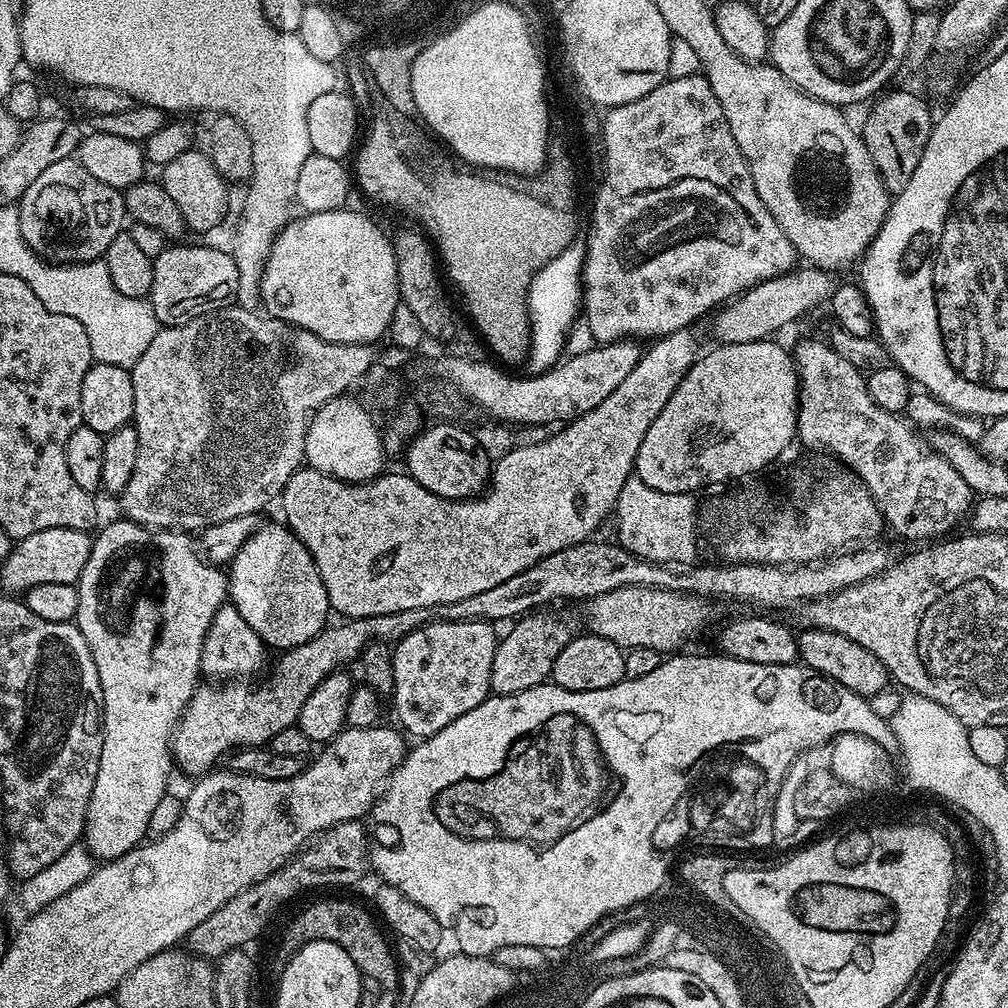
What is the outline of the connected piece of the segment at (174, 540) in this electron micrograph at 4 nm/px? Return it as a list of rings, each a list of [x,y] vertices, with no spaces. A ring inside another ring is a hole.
[[[119,518],[113,524],[101,527],[95,533],[90,558],[86,558],[86,566],[82,570],[78,581],[78,610],[75,625],[80,629],[82,638],[90,646],[90,654],[94,658],[94,666],[98,666],[98,682],[100,683],[100,702],[102,705],[102,758],[98,758],[98,778],[94,778],[94,790],[90,794],[90,806],[86,810],[83,843],[88,852],[97,861],[107,862],[116,860],[131,848],[138,848],[145,843],[150,826],[150,814],[158,801],[169,791],[168,775],[174,772],[172,758],[172,733],[176,731],[176,723],[184,712],[202,680],[200,659],[202,658],[202,642],[206,642],[206,630],[210,630],[210,622],[214,622],[214,614],[229,599],[228,578],[223,567],[209,564],[207,559],[198,551],[193,537],[186,532],[169,532],[167,528],[143,528],[141,524],[127,518]]]

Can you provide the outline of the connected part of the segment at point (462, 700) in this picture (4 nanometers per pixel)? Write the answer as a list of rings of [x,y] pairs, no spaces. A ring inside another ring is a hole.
[[[487,620],[434,622],[406,634],[392,648],[393,688],[390,700],[396,707],[395,723],[409,737],[438,734],[454,718],[462,718],[490,695],[490,670],[498,632]],[[412,735],[412,736],[411,736]]]

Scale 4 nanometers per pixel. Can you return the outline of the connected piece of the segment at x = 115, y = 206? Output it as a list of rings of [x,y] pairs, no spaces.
[[[63,160],[54,162],[43,174],[38,174],[34,182],[24,191],[18,201],[20,229],[22,238],[37,256],[49,262],[61,264],[91,264],[103,257],[105,250],[114,242],[114,238],[125,227],[126,213],[124,197],[121,189],[106,186],[106,182],[98,182],[98,178],[86,174],[86,170],[78,161]]]

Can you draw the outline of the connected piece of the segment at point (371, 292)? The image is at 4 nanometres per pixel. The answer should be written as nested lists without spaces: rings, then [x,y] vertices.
[[[347,207],[329,212],[309,212],[301,215],[301,220],[292,218],[277,234],[269,250],[268,258],[264,261],[264,270],[260,278],[259,303],[267,315],[275,316],[286,323],[295,324],[300,328],[318,334],[326,342],[346,342],[347,344],[376,344],[379,336],[383,337],[390,326],[390,318],[394,318],[394,310],[400,303],[400,287],[398,286],[398,266],[396,255],[392,249],[392,240],[374,221],[360,212],[348,212]]]

